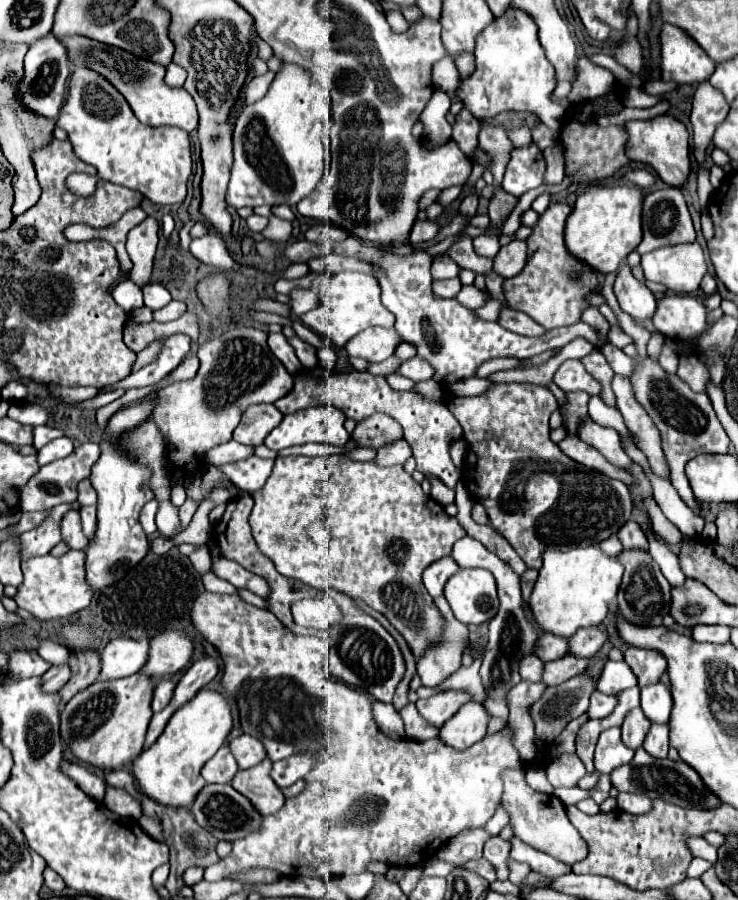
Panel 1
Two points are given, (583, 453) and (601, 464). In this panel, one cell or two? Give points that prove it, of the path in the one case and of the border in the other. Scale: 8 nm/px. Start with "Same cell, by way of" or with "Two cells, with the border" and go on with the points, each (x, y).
Same cell, by way of (592, 457)

